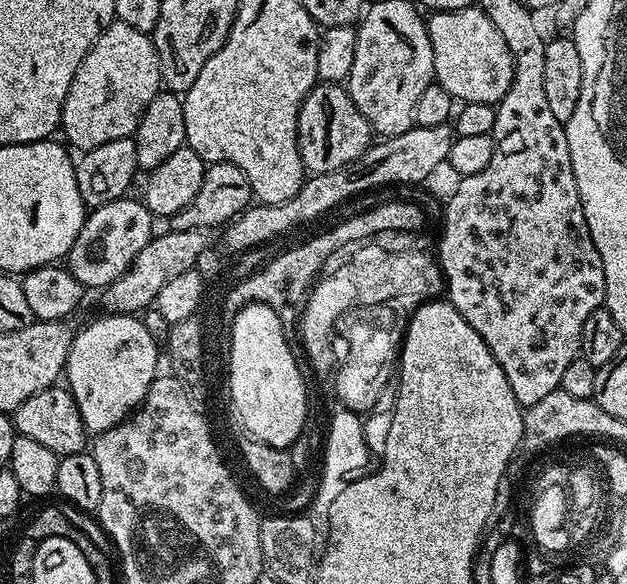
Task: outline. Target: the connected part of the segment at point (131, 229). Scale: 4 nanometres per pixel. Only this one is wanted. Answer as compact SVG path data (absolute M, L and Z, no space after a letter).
M119 199L87 212L86 222L80 227L80 235L76 235L76 243L72 243L68 254L68 268L74 277L98 277L99 286L108 286L120 279L120 275L130 269L136 255L144 251L155 232L156 218L141 200L130 200Z

